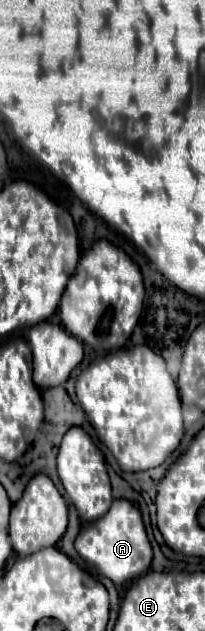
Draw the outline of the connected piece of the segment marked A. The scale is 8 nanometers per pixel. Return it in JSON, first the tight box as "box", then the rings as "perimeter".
{"box":[75,498,153,584],"perimeter":[[[123,498],[115,500],[105,516],[81,528],[75,540],[75,550],[83,560],[91,562],[103,576],[107,576],[115,584],[125,584],[145,574],[153,558],[141,512],[129,500]]]}

